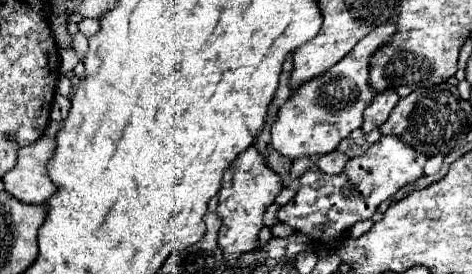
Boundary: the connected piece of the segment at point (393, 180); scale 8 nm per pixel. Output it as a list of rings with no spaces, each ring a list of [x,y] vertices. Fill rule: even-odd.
[[[382,136],[362,156],[350,158],[340,174],[328,176],[312,170],[306,172],[300,178],[302,186],[296,196],[286,206],[282,206],[276,216],[280,222],[310,236],[314,242],[332,244],[336,238],[342,238],[342,234],[346,234],[354,222],[372,218],[378,204],[388,200],[398,188],[418,180],[424,174],[424,162],[424,154],[402,144],[402,140],[396,136]],[[344,188],[350,188],[348,196],[342,194]]]

